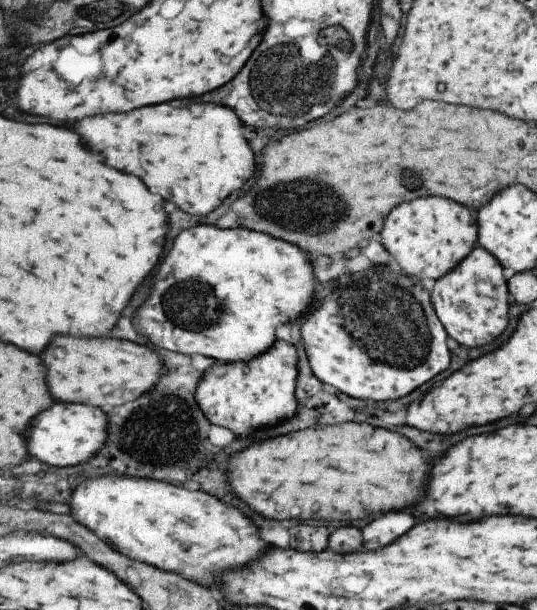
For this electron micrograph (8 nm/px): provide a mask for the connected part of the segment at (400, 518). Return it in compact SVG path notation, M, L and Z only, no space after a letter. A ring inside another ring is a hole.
M387 512L361 528L361 550L377 550L413 526L407 512Z

